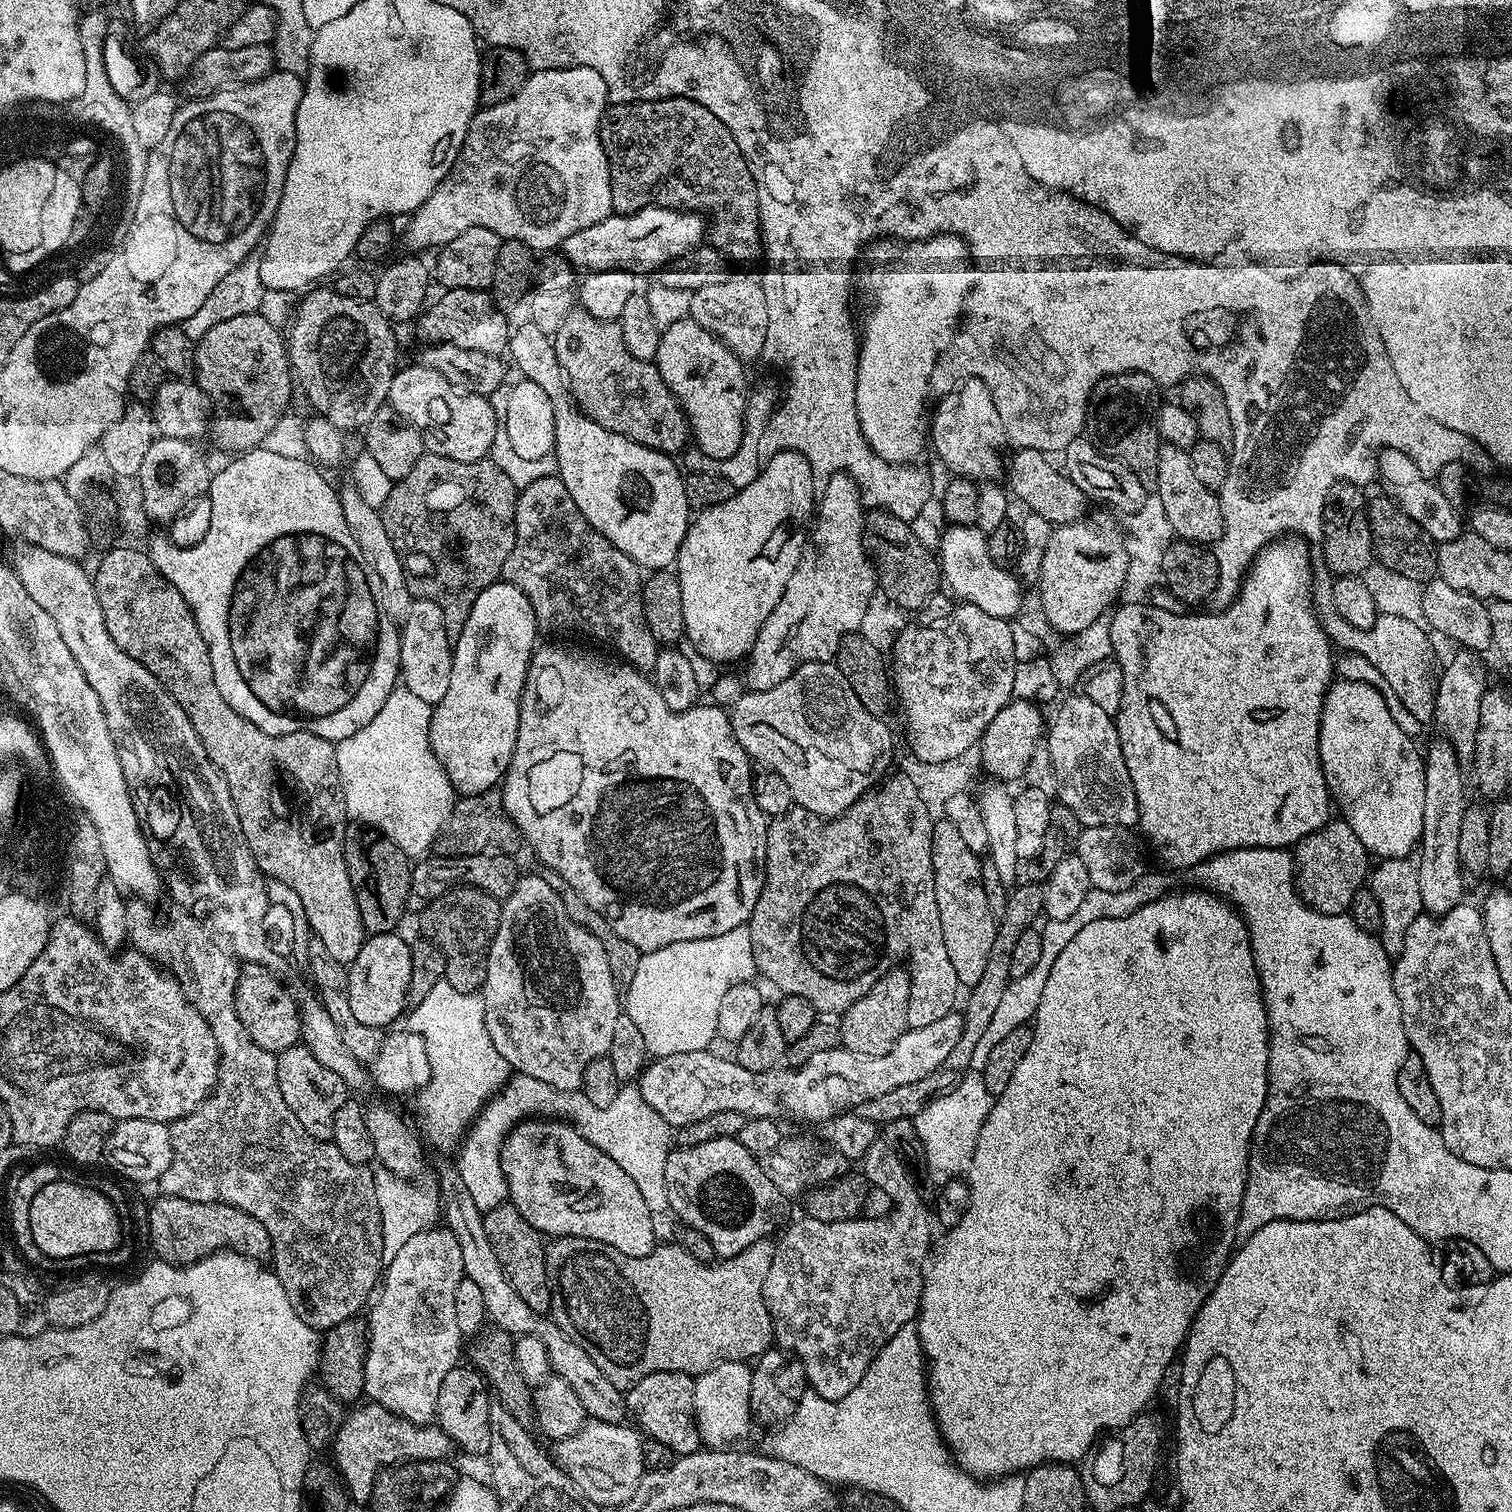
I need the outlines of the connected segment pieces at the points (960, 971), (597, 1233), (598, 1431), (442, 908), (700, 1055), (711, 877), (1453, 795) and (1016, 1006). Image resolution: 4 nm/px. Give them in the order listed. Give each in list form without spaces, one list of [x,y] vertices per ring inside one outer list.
[[[943,818],[932,825],[932,861],[934,862],[934,895],[938,898],[938,914],[942,918],[942,939],[946,942],[946,951],[950,963],[954,966],[954,974],[958,974],[958,982],[962,986],[971,986],[982,978],[986,962],[990,959],[990,949],[994,947],[994,934],[998,918],[990,914],[989,903],[986,902],[985,891],[982,890],[981,857],[966,841],[960,837],[954,822]]]
[[[529,1118],[520,1121],[509,1132],[500,1148],[500,1169],[508,1183],[508,1200],[518,1210],[518,1214],[522,1214],[526,1218],[526,1222],[530,1222],[534,1226],[536,1232],[541,1234],[547,1234],[547,1232],[552,1232],[551,1234],[571,1234],[578,1238],[604,1240],[606,1246],[620,1248],[622,1254],[630,1254],[631,1256],[645,1256],[652,1252],[654,1247],[654,1241],[652,1241],[652,1220],[654,1220],[654,1214],[649,1208],[644,1206],[642,1194],[638,1194],[635,1186],[628,1183],[626,1170],[622,1170],[618,1166],[618,1162],[614,1162],[610,1158],[610,1154],[596,1151],[596,1147],[593,1144],[589,1144],[587,1136],[580,1136],[576,1128],[565,1126],[555,1118]]]
[[[589,1419],[580,1428],[578,1434],[574,1434],[565,1440],[555,1441],[554,1459],[559,1464],[560,1469],[565,1472],[575,1484],[580,1485],[580,1489],[586,1494],[586,1498],[590,1498],[590,1502],[600,1505],[604,1510],[615,1510],[620,1504],[626,1502],[626,1498],[630,1498],[630,1494],[634,1494],[634,1490],[638,1490],[638,1482],[644,1477],[644,1440],[641,1433],[635,1427],[627,1428],[627,1423],[621,1422],[611,1424],[610,1422],[602,1422],[601,1420]]]
[[[449,887],[436,900],[429,900],[419,913],[423,939],[442,950],[444,979],[459,992],[479,993],[484,987],[488,951],[500,921],[501,901],[477,888]]]
[[[959,1011],[946,1014],[946,1018],[938,1018],[938,1022],[929,1022],[926,1026],[909,1028],[886,1050],[886,1054],[858,1054],[843,1046],[834,1050],[822,1050],[822,1054],[814,1054],[810,1062],[797,1068],[781,1067],[770,1072],[751,1072],[746,1070],[735,1059],[715,1056],[712,1050],[703,1052],[687,1052],[686,1054],[670,1054],[657,1056],[645,1067],[638,1077],[638,1087],[642,1098],[673,1129],[686,1126],[690,1122],[698,1122],[698,1118],[706,1118],[709,1114],[718,1114],[718,1110],[734,1110],[745,1118],[754,1116],[771,1117],[772,1112],[785,1108],[796,1120],[820,1120],[827,1122],[849,1110],[859,1109],[860,1105],[870,1102],[870,1098],[879,1098],[881,1094],[890,1094],[898,1086],[906,1086],[909,1082],[918,1082],[918,1078],[926,1078],[930,1070],[938,1070],[942,1061],[962,1038],[964,1018]]]
[[[556,644],[537,647],[528,663],[526,682],[520,699],[518,714],[518,738],[514,742],[514,754],[499,789],[505,814],[516,823],[523,843],[532,847],[532,852],[552,872],[557,872],[567,887],[582,894],[589,906],[598,910],[602,918],[618,934],[626,938],[641,954],[653,952],[674,942],[690,942],[698,938],[714,938],[748,923],[758,894],[764,889],[766,866],[766,834],[769,821],[764,811],[754,802],[752,778],[754,764],[748,751],[740,745],[732,729],[727,711],[715,703],[698,702],[690,710],[675,712],[666,706],[662,694],[645,673],[619,659],[603,660],[588,652],[575,652],[572,648],[559,648]]]
[[[1437,738],[1424,756],[1424,781],[1426,802],[1422,802],[1422,834],[1418,845],[1420,869],[1418,886],[1422,893],[1424,912],[1441,916],[1464,899],[1466,877],[1460,869],[1458,858],[1458,833],[1462,827],[1462,814],[1466,807],[1464,800],[1464,772],[1456,752],[1444,738]]]
[[[1145,871],[1144,875],[1138,878],[1138,882],[1134,882],[1134,886],[1126,886],[1126,890],[1098,890],[1092,887],[1083,902],[1078,905],[1077,912],[1070,914],[1070,918],[1045,923],[1045,928],[1039,929],[1042,938],[1042,955],[1038,957],[1038,963],[1035,964],[1034,970],[1030,970],[1030,974],[1017,980],[1012,979],[1006,986],[1006,990],[1002,990],[1002,999],[998,1001],[998,1010],[994,1010],[989,1026],[981,1035],[981,1040],[973,1051],[971,1071],[982,1072],[984,1070],[987,1056],[994,1050],[995,1044],[1010,1034],[1008,1020],[1020,1020],[1023,1025],[1027,1025],[1035,1017],[1038,1002],[1042,1002],[1042,986],[1046,986],[1046,978],[1050,978],[1050,969],[1054,967],[1054,958],[1058,958],[1062,946],[1066,946],[1066,942],[1070,942],[1070,938],[1074,938],[1074,934],[1078,934],[1078,930],[1082,930],[1082,926],[1090,926],[1090,922],[1126,918],[1126,914],[1134,914],[1138,910],[1142,910],[1142,906],[1154,902],[1160,896],[1168,895],[1170,885],[1168,885],[1167,874],[1169,875],[1169,873],[1164,872]]]

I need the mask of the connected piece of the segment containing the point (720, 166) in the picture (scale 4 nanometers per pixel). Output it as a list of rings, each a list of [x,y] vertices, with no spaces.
[[[667,96],[665,100],[638,100],[634,104],[612,104],[600,123],[600,141],[608,159],[613,213],[629,216],[643,208],[679,208],[698,212],[710,218],[706,236],[729,261],[760,260],[760,203],[756,183],[749,167],[734,142],[734,134],[693,100],[681,96]]]

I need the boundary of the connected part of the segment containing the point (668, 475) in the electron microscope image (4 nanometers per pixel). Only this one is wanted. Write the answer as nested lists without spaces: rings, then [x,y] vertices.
[[[555,359],[532,361],[529,375],[542,390],[546,390],[554,406],[556,471],[566,490],[570,490],[570,498],[574,498],[578,510],[582,510],[586,522],[614,542],[614,546],[641,569],[671,569],[690,523],[681,465],[677,461],[676,465],[669,453],[614,434],[585,416],[572,399],[564,372]]]

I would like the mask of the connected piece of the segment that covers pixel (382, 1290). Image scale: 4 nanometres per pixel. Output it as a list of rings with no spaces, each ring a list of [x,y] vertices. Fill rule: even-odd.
[[[433,1226],[414,1234],[414,1238],[409,1238],[402,1250],[387,1261],[375,1297],[376,1305],[374,1300],[372,1313],[366,1316],[368,1353],[364,1359],[364,1396],[371,1403],[380,1404],[395,1416],[415,1424],[435,1421],[438,1389],[446,1374],[461,1363],[462,1337],[454,1311],[454,1290],[458,1290],[458,1282],[463,1279],[462,1249],[458,1246],[458,1238],[454,1238],[446,1226]]]

